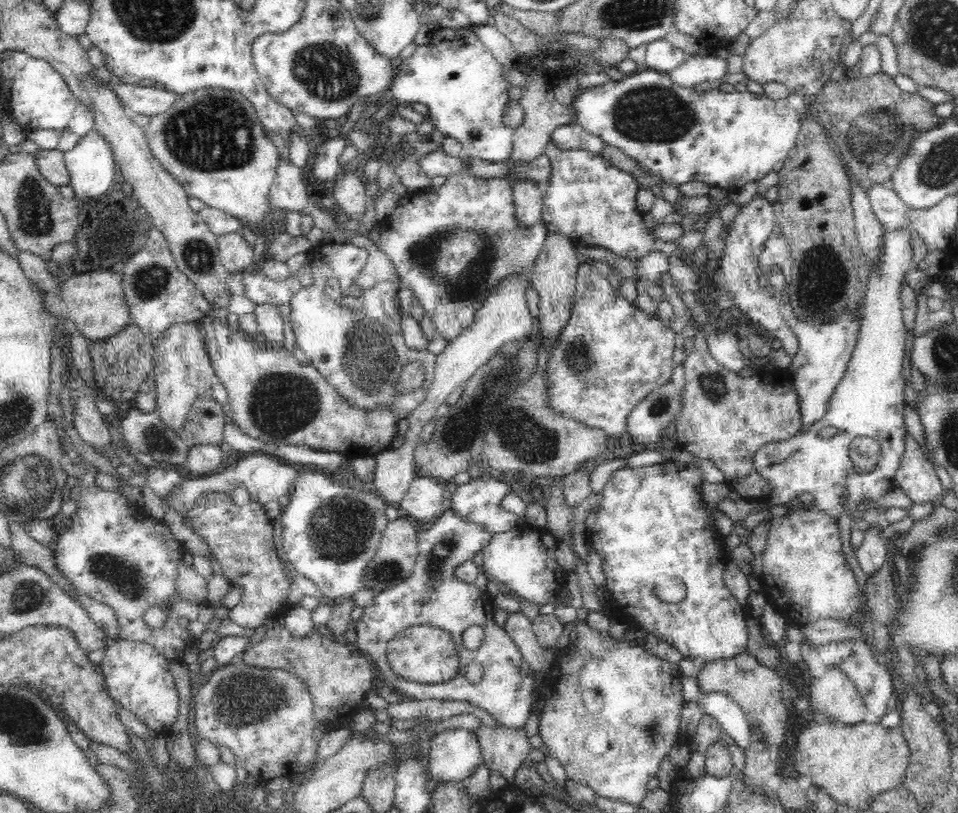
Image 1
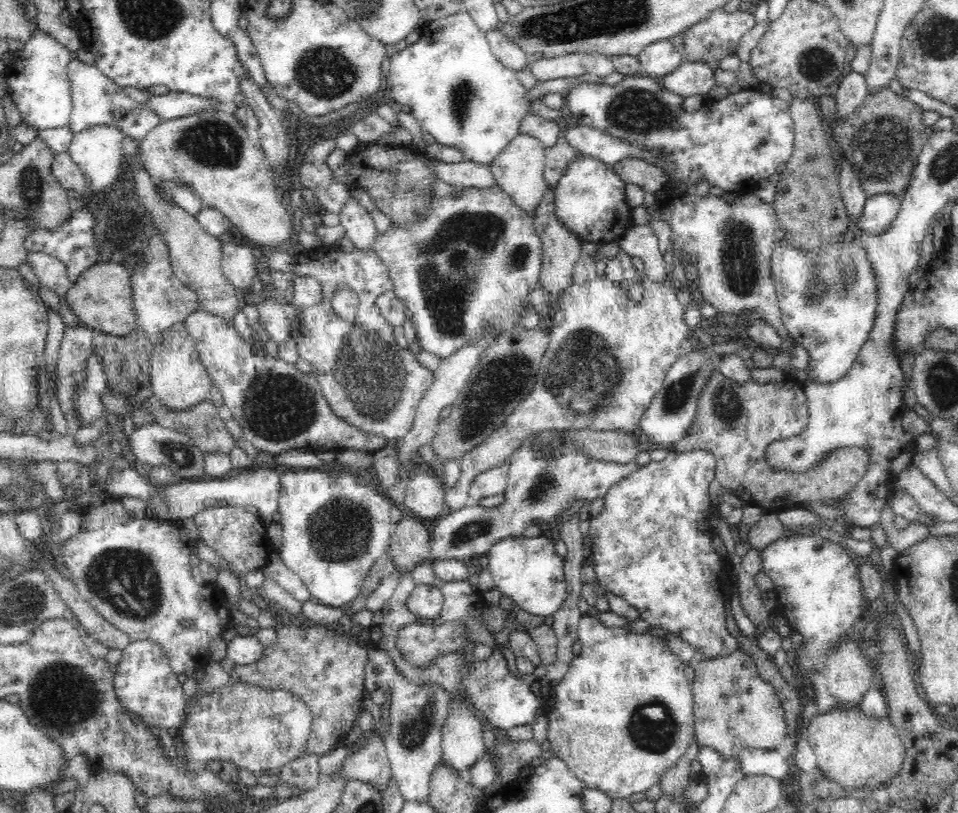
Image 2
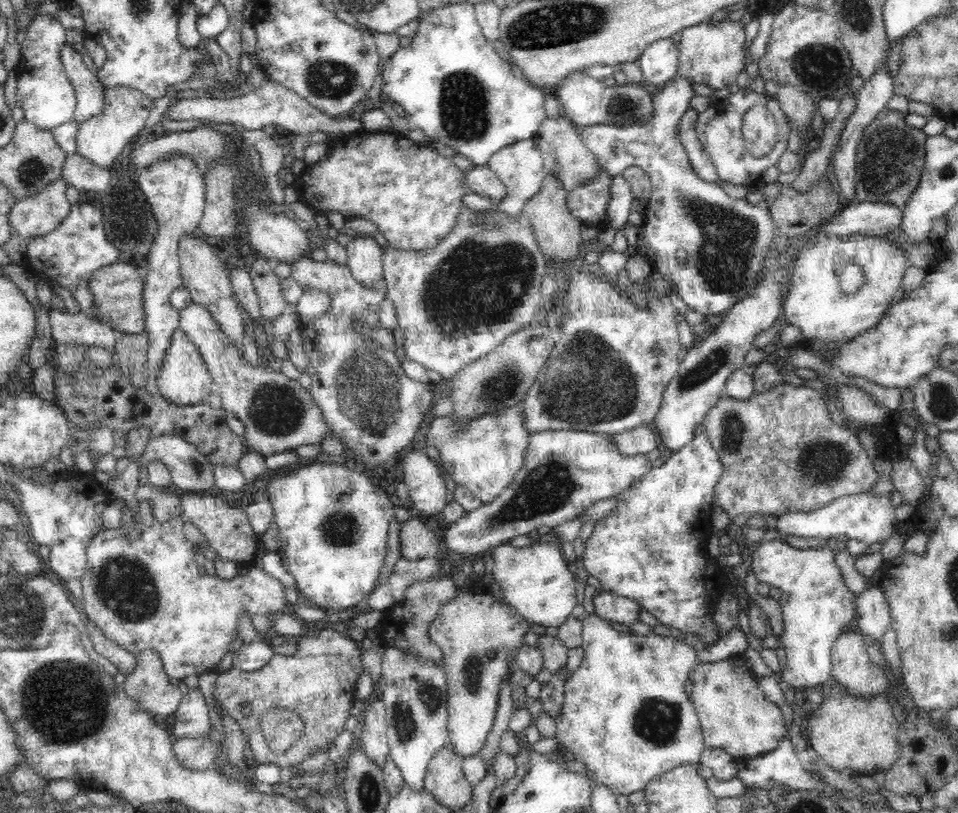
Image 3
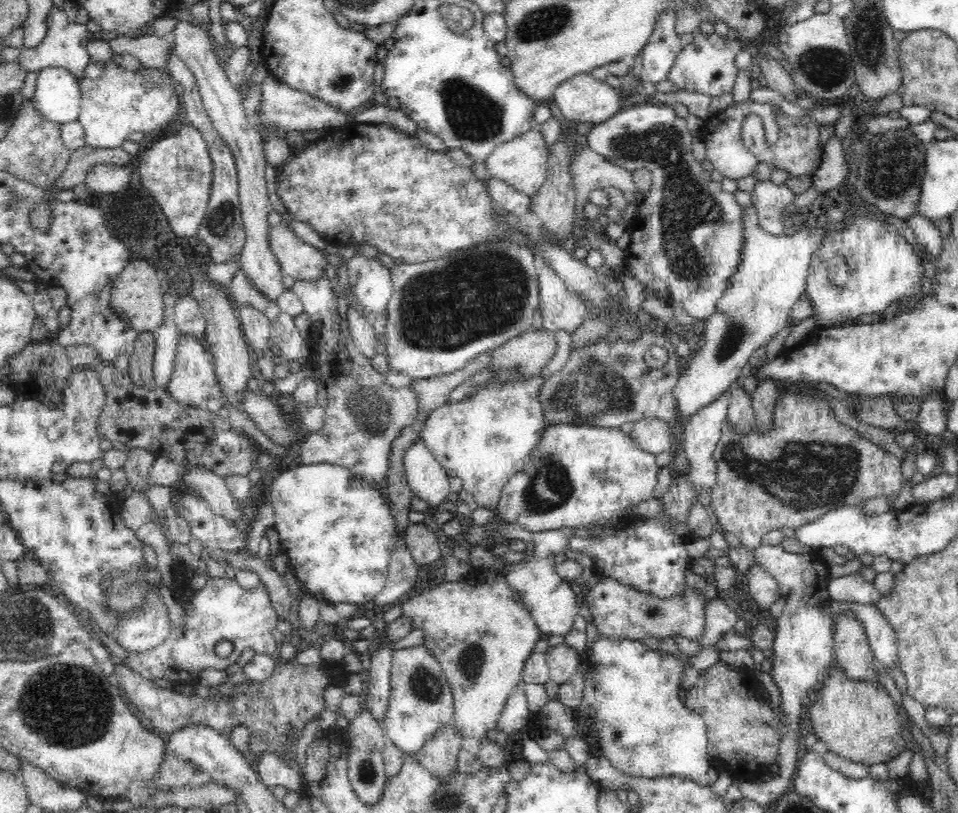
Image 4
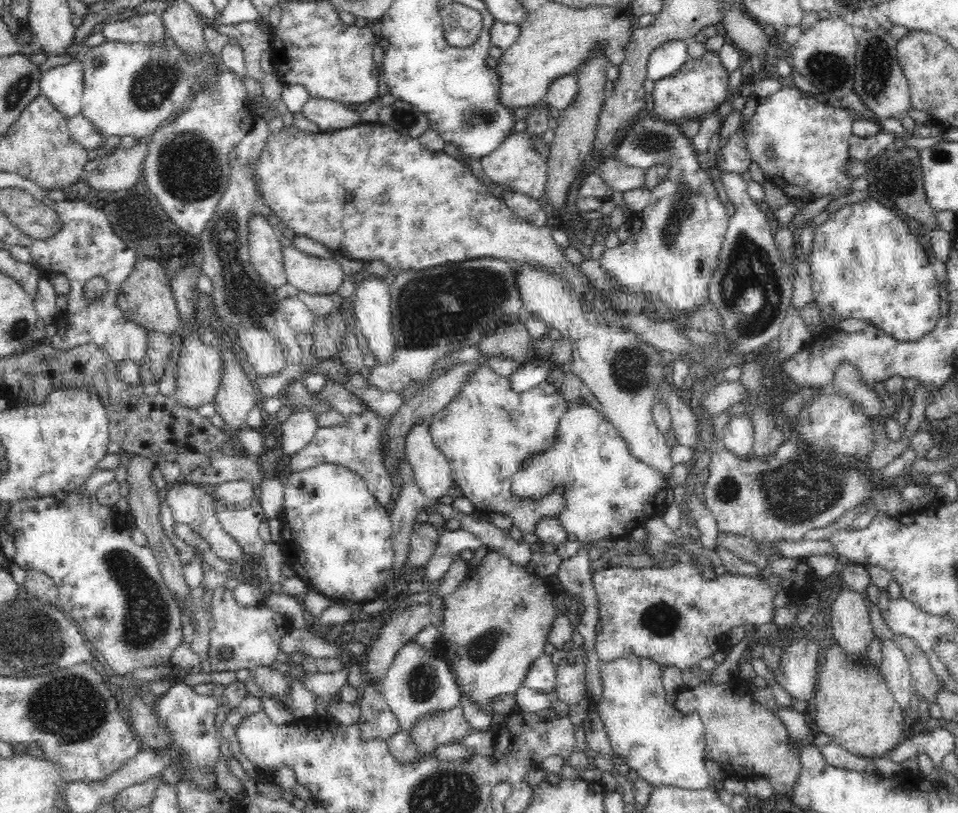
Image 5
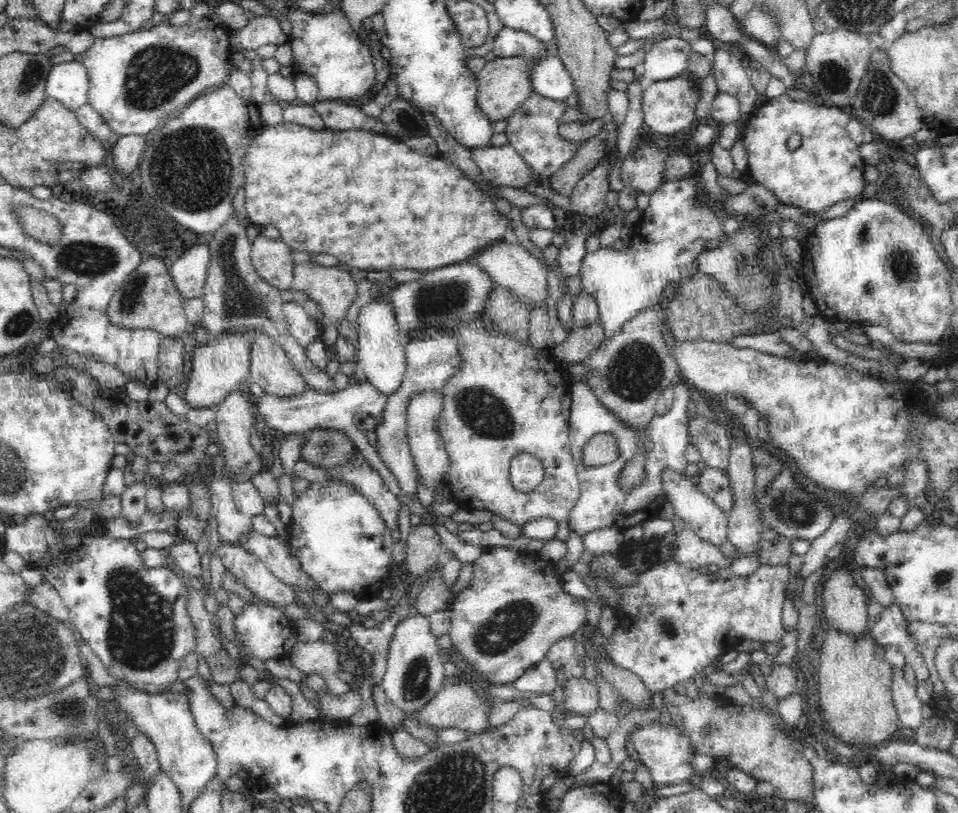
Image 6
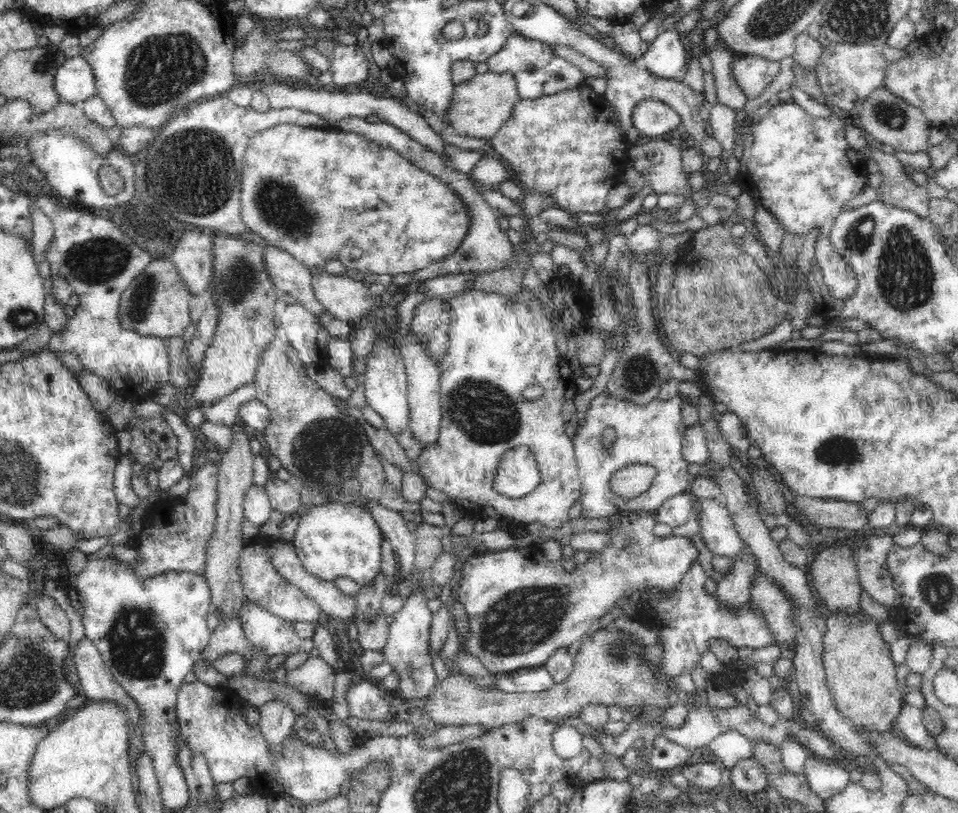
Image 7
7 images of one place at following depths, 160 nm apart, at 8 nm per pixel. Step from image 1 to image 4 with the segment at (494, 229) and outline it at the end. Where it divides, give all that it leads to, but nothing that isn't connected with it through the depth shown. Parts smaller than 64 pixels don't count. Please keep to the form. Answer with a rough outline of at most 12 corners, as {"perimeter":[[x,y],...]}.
{"perimeter":[[492,238],[394,262],[384,352],[413,382],[532,331],[539,264]]}

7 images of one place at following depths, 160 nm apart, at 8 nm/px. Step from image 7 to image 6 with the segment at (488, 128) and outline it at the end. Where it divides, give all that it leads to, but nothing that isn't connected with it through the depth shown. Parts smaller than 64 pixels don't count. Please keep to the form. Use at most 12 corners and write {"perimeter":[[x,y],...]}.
{"perimeter":[[547,57],[488,61],[476,74],[477,105],[492,123],[534,94],[533,66]]}

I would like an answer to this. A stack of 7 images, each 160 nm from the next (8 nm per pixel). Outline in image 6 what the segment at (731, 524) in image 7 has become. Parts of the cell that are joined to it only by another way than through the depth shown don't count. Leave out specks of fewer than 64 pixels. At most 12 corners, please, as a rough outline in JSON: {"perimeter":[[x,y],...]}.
{"perimeter":[[663,471],[663,494],[703,541],[728,542],[728,519],[694,479]]}

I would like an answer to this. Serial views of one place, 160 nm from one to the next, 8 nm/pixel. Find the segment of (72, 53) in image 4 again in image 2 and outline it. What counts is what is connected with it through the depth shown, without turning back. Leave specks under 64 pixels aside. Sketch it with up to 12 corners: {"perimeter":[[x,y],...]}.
{"perimeter":[[71,59],[75,135],[112,125],[140,143],[162,122],[95,65]]}

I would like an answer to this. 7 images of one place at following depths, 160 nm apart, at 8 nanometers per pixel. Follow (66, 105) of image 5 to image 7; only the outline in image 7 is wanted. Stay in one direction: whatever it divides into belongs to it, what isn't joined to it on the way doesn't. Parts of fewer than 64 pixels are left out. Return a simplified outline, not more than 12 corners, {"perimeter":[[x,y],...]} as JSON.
{"perimeter":[[82,55],[67,58],[54,76],[65,103],[95,95],[94,71]]}

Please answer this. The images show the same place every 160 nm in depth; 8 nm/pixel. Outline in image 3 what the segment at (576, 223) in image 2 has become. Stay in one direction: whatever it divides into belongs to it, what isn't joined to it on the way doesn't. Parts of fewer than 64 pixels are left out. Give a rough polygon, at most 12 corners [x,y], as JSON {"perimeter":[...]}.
{"perimeter":[[606,172],[568,192],[566,206],[582,224],[608,227],[614,176]]}

